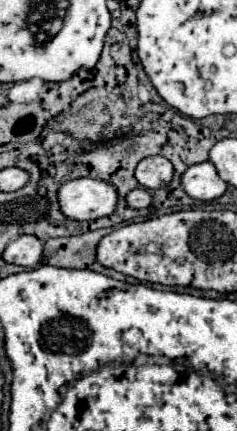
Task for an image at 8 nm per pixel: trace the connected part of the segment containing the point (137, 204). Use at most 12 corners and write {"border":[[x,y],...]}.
{"border":[[133,189],[127,195],[131,209],[151,205],[151,195],[145,189]]}

